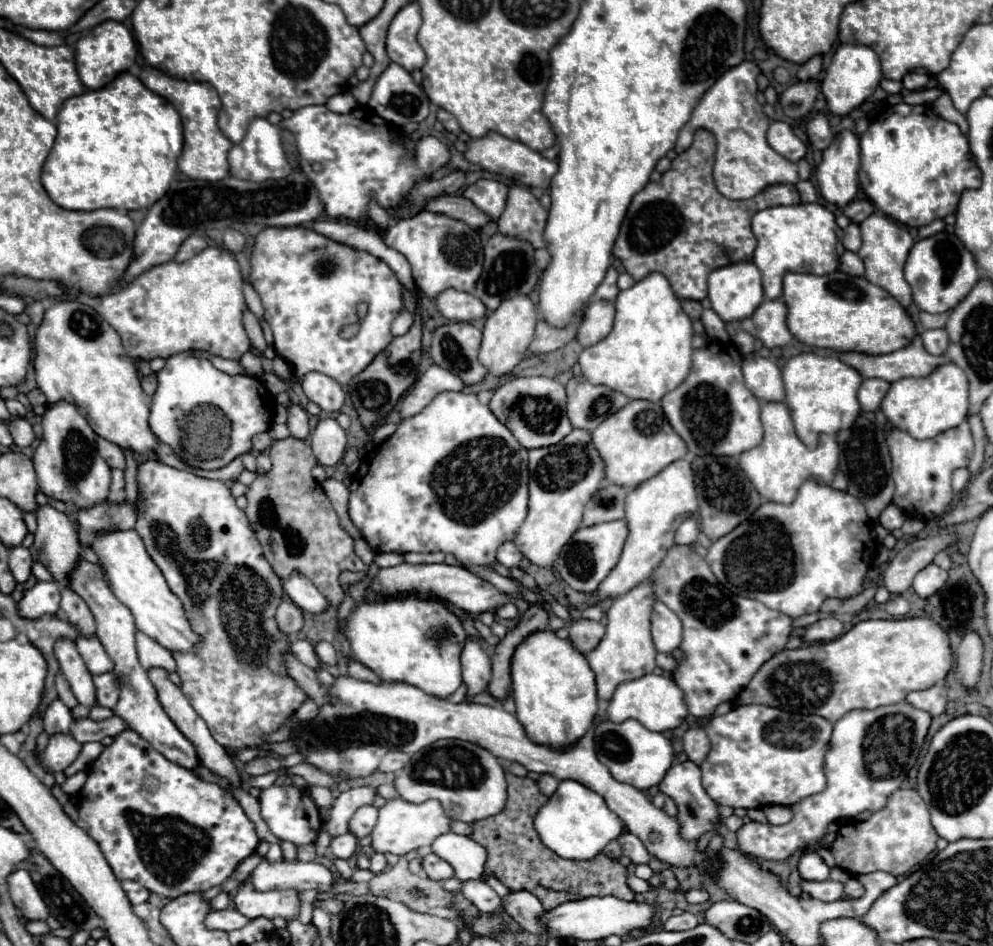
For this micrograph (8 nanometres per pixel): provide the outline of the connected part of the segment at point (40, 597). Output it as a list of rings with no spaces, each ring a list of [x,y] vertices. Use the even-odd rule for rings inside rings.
[[[40,581],[36,583],[22,601],[18,603],[20,615],[28,619],[38,619],[42,615],[54,615],[60,607],[60,583]]]

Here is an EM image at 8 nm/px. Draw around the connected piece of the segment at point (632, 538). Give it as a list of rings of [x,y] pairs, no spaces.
[[[688,459],[670,463],[664,471],[646,479],[636,489],[632,489],[626,497],[626,517],[624,517],[628,523],[628,539],[624,543],[624,551],[618,565],[600,583],[596,591],[598,599],[624,595],[632,587],[648,579],[652,571],[660,565],[660,561],[666,557],[668,549],[674,545],[674,533],[668,533],[674,519],[684,513],[696,513],[696,509],[698,509],[696,485]]]

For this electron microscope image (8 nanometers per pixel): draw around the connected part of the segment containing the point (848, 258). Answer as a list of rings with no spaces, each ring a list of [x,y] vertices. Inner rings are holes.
[[[844,251],[844,255],[840,257],[840,269],[848,275],[856,275],[856,277],[862,277],[864,275],[864,263],[862,259],[852,253],[852,251]]]

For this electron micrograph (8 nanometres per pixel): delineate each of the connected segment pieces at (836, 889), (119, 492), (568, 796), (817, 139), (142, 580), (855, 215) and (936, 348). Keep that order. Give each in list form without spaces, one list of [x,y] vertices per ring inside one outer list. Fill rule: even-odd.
[[[832,879],[826,881],[802,881],[802,891],[812,895],[814,899],[820,901],[838,901],[844,897],[844,885]]]
[[[112,469],[112,485],[110,485],[108,501],[110,503],[122,503],[124,499],[126,499],[126,493],[124,493],[124,471]]]
[[[566,779],[560,781],[554,795],[550,795],[548,801],[538,809],[534,817],[534,829],[538,831],[540,841],[556,855],[580,861],[598,855],[610,841],[614,841],[622,833],[624,823],[608,809],[606,801],[596,791],[584,787],[578,781]]]
[[[814,113],[812,117],[808,117],[806,121],[806,133],[808,133],[808,139],[810,143],[824,151],[830,143],[832,143],[832,131],[830,131],[830,123],[828,123],[828,117],[824,113]]]
[[[110,531],[106,535],[100,535],[94,543],[94,553],[104,565],[114,595],[132,611],[138,631],[152,637],[172,653],[186,653],[194,649],[200,637],[192,631],[182,601],[170,591],[162,571],[158,571],[158,565],[150,559],[150,555],[146,555],[142,539],[138,539],[136,531]]]
[[[860,199],[860,201],[848,203],[848,205],[842,209],[842,213],[844,213],[850,221],[854,221],[854,223],[862,223],[866,217],[870,217],[870,215],[874,213],[874,205],[872,205],[870,201],[866,201],[866,199]]]
[[[946,329],[924,331],[922,333],[922,341],[926,345],[926,351],[930,351],[932,355],[944,355],[946,349],[948,349],[948,345],[950,345],[950,339],[948,339]]]

